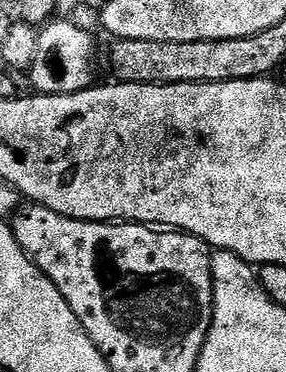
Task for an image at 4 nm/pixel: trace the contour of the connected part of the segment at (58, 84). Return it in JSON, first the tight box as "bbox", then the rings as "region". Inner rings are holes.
{"bbox":[29,20,95,94],"region":[[[52,20],[39,30],[37,36],[37,52],[33,56],[33,64],[29,71],[32,91],[35,94],[76,94],[91,89],[95,78],[95,42],[87,30],[74,26],[71,20]]]}

